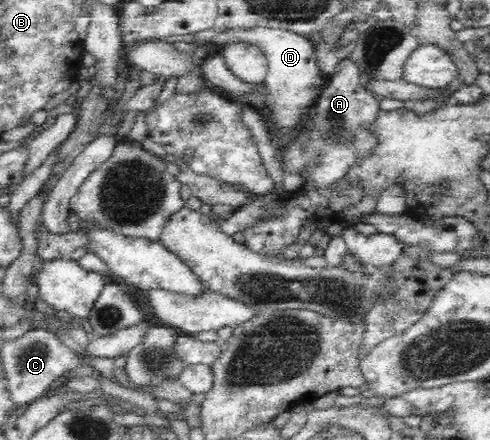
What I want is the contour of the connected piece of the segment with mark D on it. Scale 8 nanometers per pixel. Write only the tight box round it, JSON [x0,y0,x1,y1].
[204,24,326,129]

